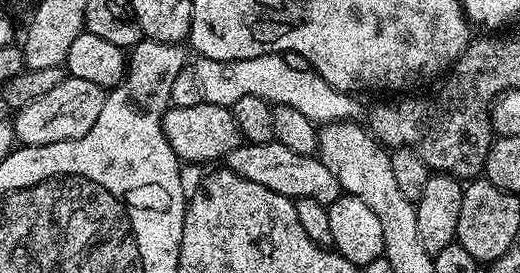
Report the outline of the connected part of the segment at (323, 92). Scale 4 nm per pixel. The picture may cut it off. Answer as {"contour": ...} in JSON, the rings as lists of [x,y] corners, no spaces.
{"contour":[[[267,54],[250,60],[237,62],[219,62],[209,58],[200,58],[194,69],[198,76],[198,84],[202,84],[205,102],[213,102],[229,108],[242,96],[258,96],[273,106],[289,106],[294,112],[302,112],[312,122],[327,124],[330,122],[351,122],[359,119],[359,97],[334,88],[322,80],[315,70],[298,72],[291,69],[279,54]]]}

